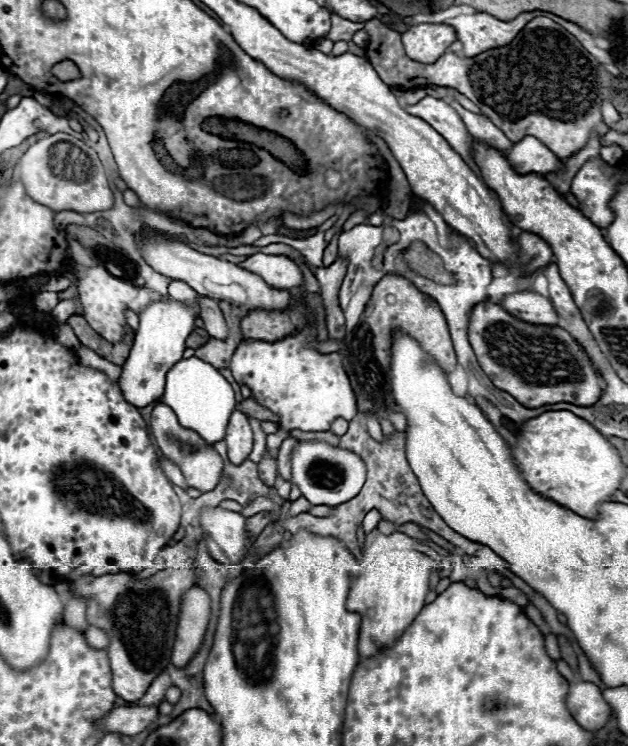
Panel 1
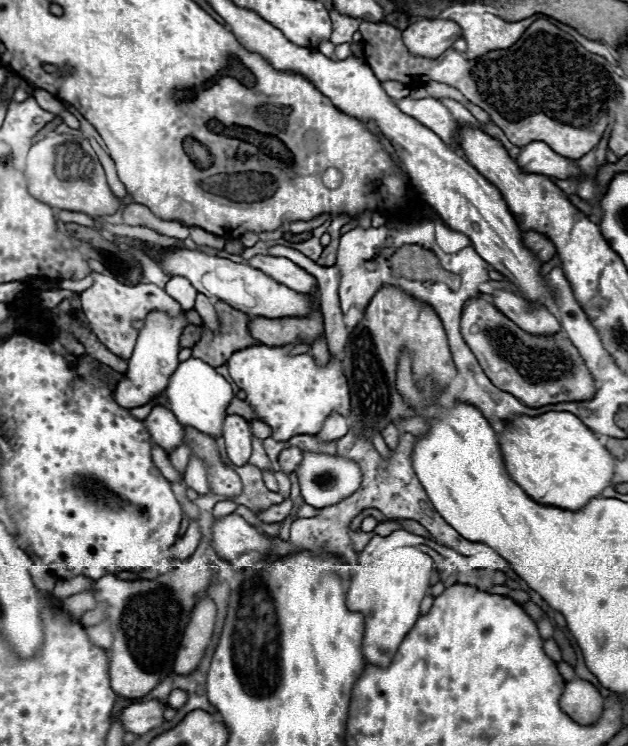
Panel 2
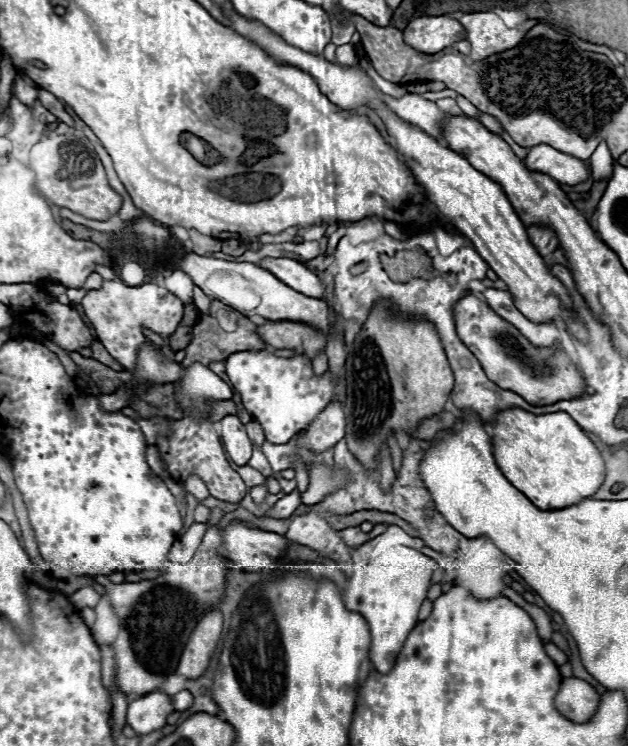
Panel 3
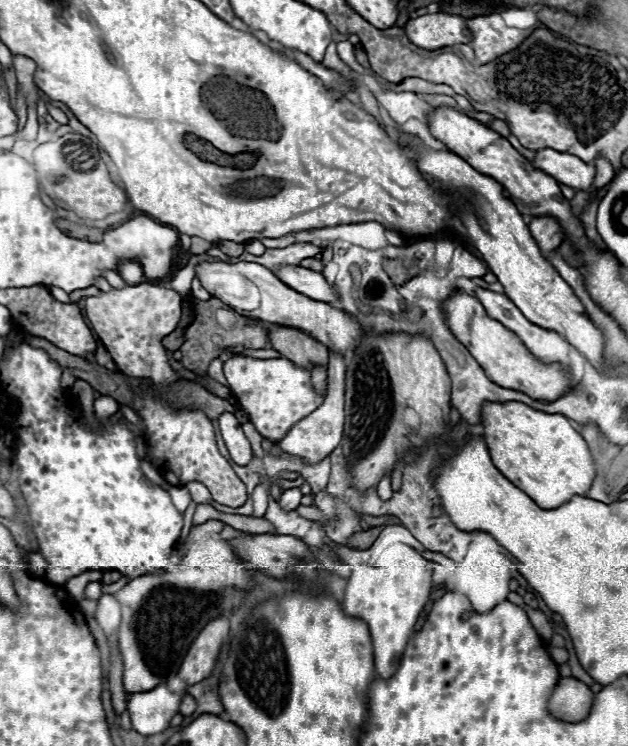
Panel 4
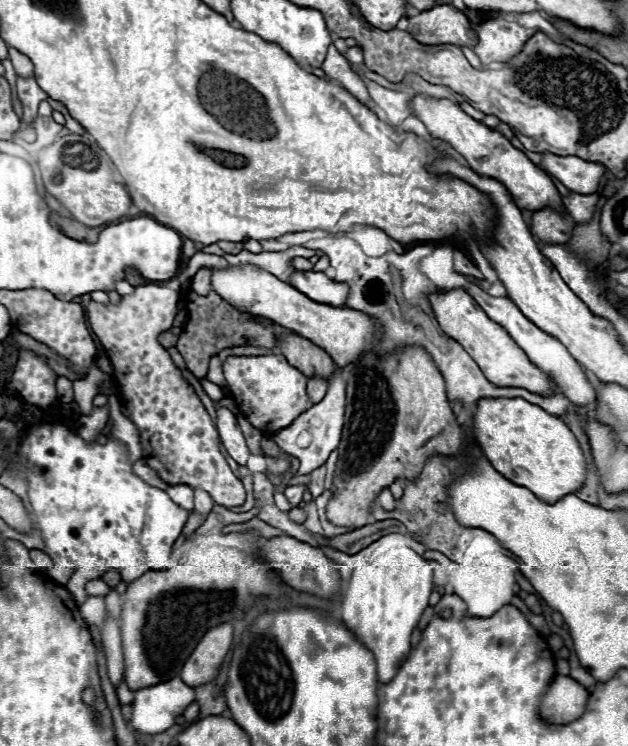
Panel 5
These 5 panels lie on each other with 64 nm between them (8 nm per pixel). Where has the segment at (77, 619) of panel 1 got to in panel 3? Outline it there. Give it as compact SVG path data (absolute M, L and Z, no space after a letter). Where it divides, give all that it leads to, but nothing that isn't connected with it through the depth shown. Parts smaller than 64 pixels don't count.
M86 586L86 588L82 588L82 590L78 590L78 592L74 592L74 594L70 596L70 602L72 602L72 606L74 606L76 610L94 608L94 606L98 604L98 600L100 600L100 594L98 594L92 586Z

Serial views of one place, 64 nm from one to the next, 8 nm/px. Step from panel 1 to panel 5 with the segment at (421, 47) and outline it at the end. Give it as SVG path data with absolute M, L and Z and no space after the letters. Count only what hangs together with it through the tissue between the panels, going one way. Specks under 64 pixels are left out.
M452 4L434 6L426 12L420 12L418 16L412 16L406 30L422 44L478 44L478 36L472 30L470 20Z

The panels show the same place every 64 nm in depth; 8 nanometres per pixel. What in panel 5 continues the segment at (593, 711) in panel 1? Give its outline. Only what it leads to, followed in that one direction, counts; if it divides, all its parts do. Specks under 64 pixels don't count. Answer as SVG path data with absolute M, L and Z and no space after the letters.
M556 674L540 698L538 716L550 724L568 724L584 714L588 696L590 692L576 680Z

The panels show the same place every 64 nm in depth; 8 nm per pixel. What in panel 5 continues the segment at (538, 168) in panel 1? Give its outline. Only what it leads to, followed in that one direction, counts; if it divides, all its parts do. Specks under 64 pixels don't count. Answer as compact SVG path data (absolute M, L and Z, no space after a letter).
M550 152L542 154L542 170L556 176L568 190L578 194L596 194L606 168L596 162L586 162L578 156L556 156Z

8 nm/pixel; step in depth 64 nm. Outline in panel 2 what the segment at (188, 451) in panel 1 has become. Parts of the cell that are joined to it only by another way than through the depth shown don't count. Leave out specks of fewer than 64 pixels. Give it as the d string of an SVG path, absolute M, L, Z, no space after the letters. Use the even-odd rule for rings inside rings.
M156 406L150 412L150 416L144 420L144 426L146 426L150 438L154 440L154 444L162 446L166 452L170 452L182 444L182 438L184 438L182 426L178 424L176 416L162 406ZM192 458L186 472L184 472L184 482L188 488L196 490L198 496L204 496L210 492L208 488L208 478L206 478L206 466L202 460L198 458Z

